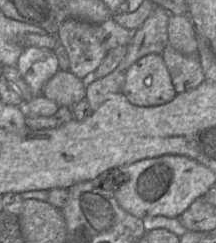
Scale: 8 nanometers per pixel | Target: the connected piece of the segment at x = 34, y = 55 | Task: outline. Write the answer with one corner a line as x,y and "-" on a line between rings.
24,48
16,68
33,96
42,95
44,84
59,70
55,51
49,48

